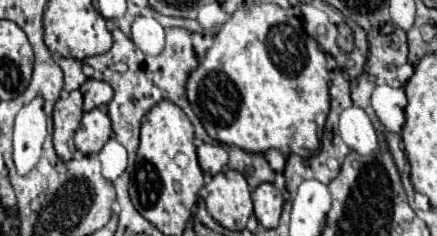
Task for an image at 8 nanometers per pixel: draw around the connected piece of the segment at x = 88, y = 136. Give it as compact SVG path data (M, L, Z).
M96 108L84 114L82 124L76 130L76 148L82 154L98 154L98 150L102 150L110 136L112 136L110 118L104 110Z

